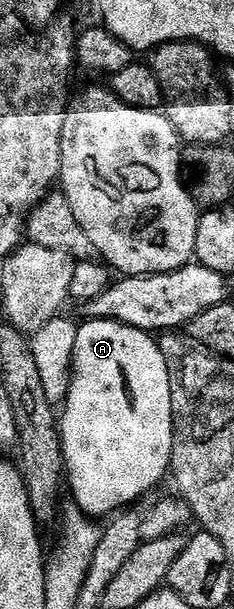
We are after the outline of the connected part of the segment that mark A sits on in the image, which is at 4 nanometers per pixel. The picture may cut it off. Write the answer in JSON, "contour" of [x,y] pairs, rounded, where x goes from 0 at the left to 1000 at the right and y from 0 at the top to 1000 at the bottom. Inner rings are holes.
{"contour":[[[449,522],[363,527],[329,545],[329,568],[312,578],[303,634],[282,665],[265,673],[265,711],[274,714],[274,757],[282,778],[299,787],[299,805],[325,810],[321,826],[363,844],[427,854],[440,844],[491,846],[526,839],[560,824],[632,811],[722,777],[735,762],[735,729],[744,724],[744,681],[735,677],[735,608],[705,576],[684,573],[679,560],[637,544],[543,535],[530,529],[474,529]]]}

